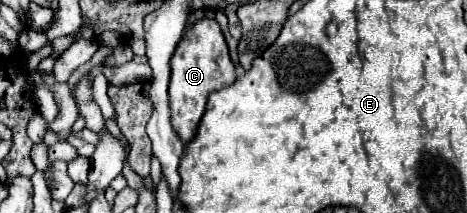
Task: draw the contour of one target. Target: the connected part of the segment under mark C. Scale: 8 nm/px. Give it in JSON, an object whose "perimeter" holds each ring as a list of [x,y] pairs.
{"perimeter":[[[198,19],[188,27],[172,55],[172,75],[170,75],[170,109],[172,109],[172,127],[178,131],[180,139],[186,143],[194,137],[200,117],[204,115],[206,97],[212,91],[220,91],[234,83],[234,63],[228,55],[228,45],[224,33],[214,19]]]}

